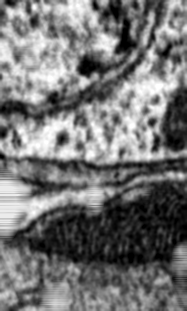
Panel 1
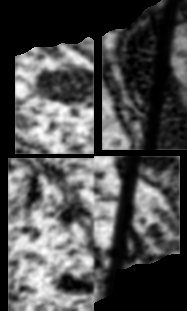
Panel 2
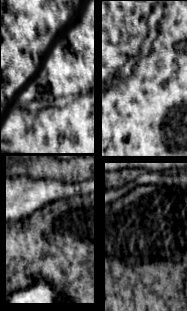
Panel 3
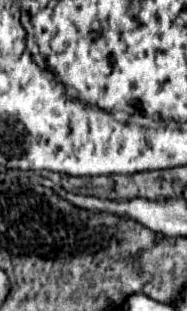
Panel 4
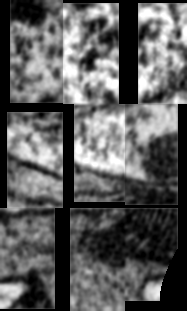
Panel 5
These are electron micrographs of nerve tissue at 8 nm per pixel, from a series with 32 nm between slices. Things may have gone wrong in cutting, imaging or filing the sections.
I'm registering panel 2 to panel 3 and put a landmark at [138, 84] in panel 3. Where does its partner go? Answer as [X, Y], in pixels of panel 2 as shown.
[48, 135]

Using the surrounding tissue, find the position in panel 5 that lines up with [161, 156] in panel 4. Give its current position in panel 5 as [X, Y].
[33, 149]

